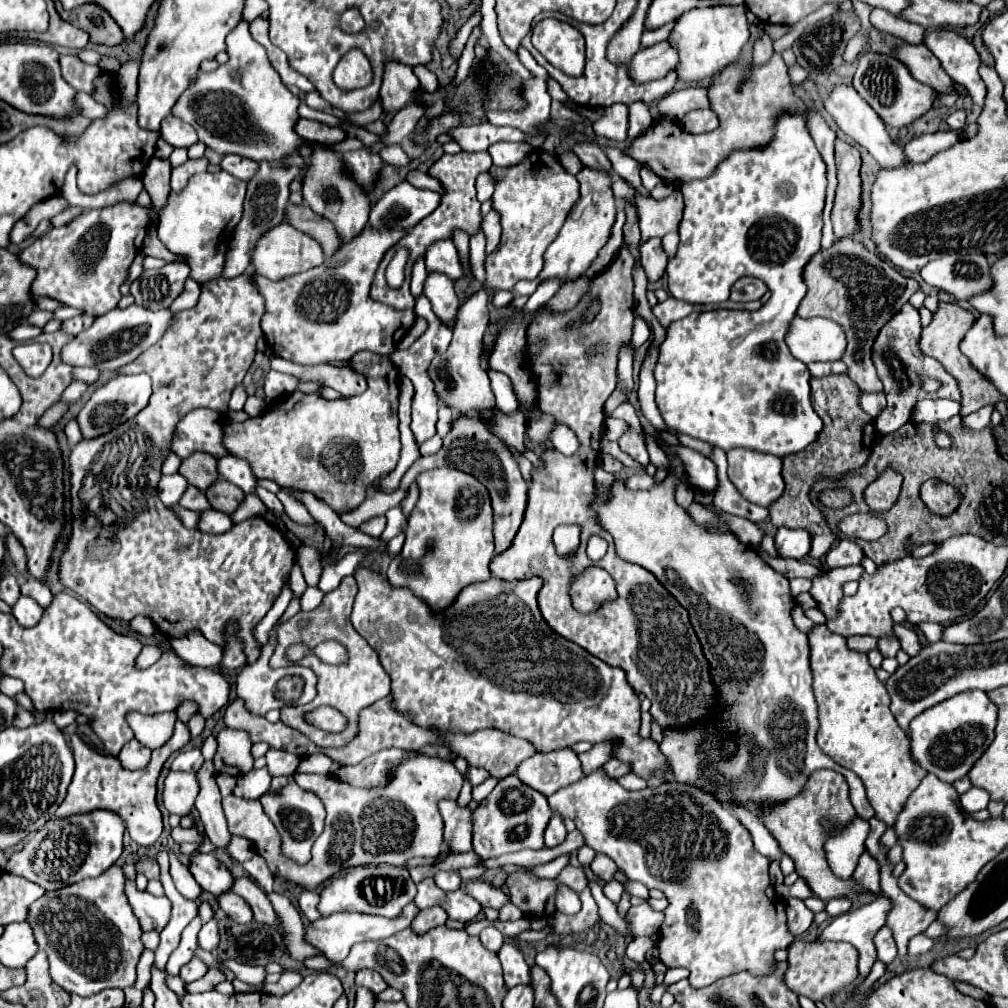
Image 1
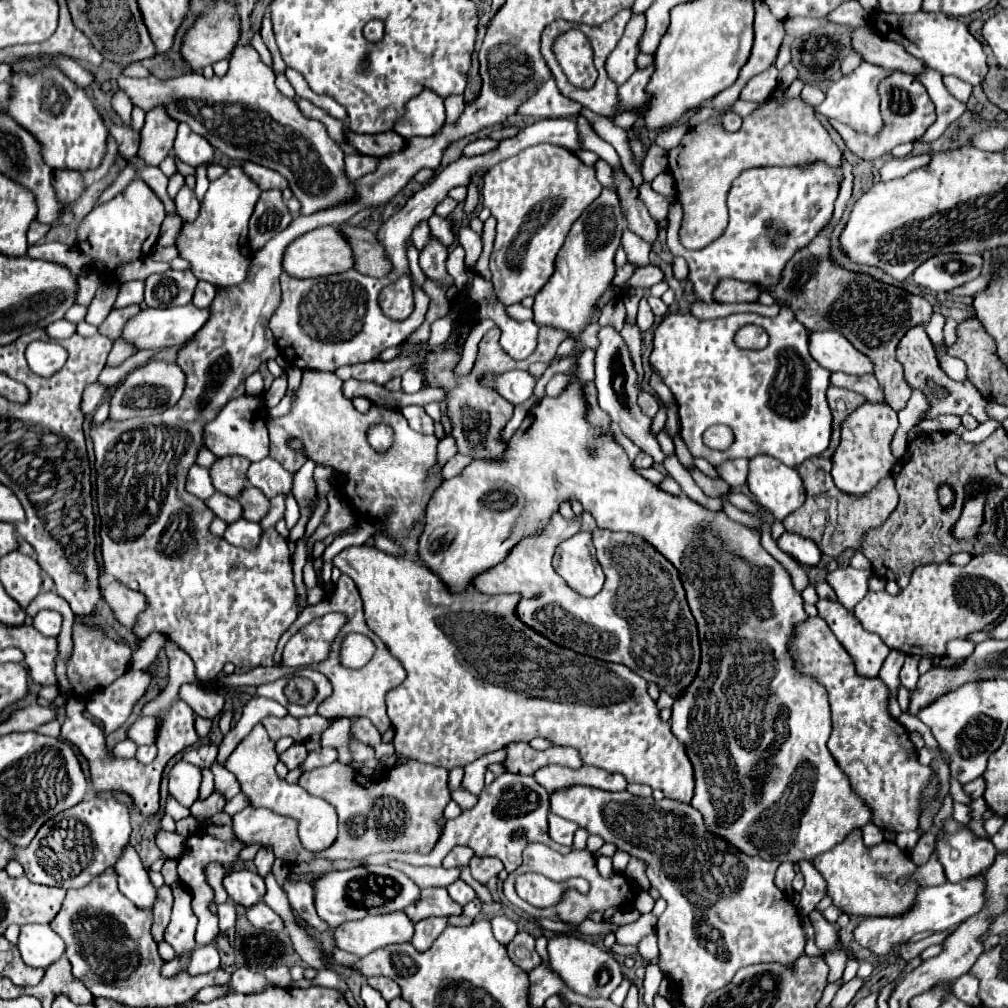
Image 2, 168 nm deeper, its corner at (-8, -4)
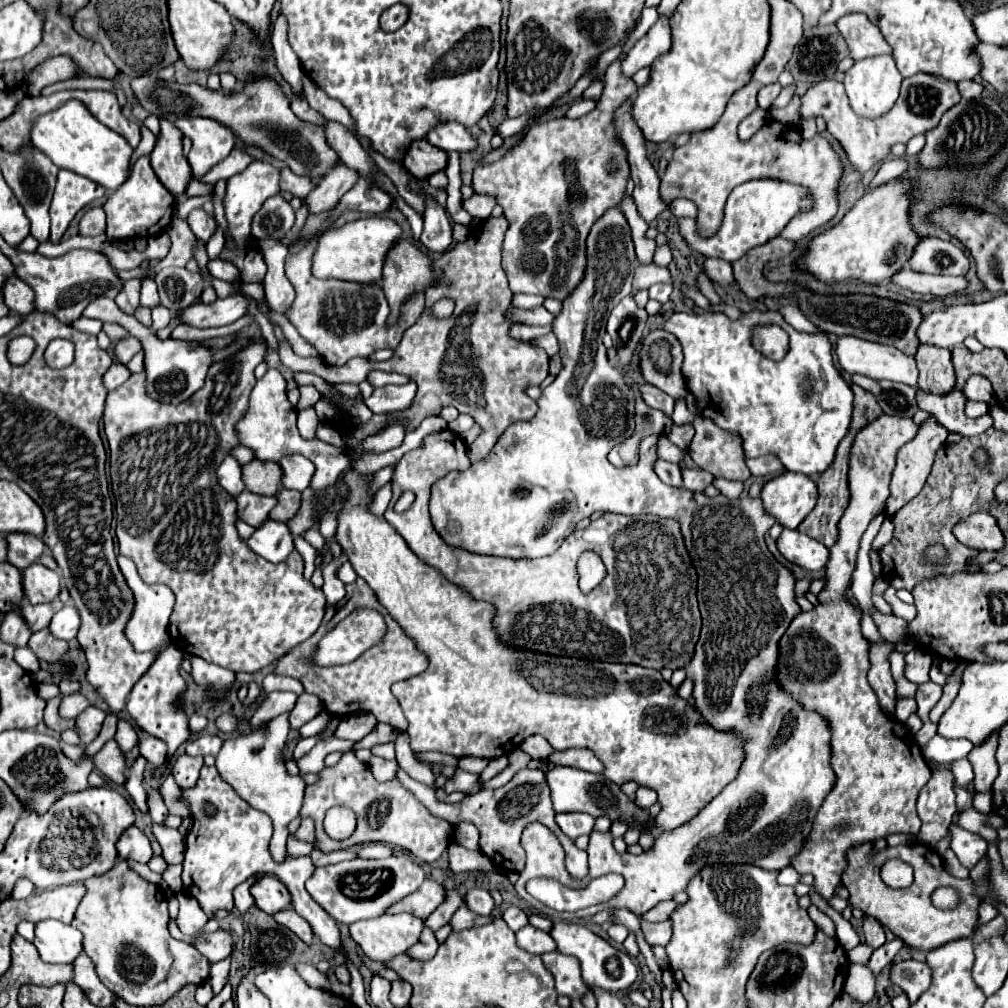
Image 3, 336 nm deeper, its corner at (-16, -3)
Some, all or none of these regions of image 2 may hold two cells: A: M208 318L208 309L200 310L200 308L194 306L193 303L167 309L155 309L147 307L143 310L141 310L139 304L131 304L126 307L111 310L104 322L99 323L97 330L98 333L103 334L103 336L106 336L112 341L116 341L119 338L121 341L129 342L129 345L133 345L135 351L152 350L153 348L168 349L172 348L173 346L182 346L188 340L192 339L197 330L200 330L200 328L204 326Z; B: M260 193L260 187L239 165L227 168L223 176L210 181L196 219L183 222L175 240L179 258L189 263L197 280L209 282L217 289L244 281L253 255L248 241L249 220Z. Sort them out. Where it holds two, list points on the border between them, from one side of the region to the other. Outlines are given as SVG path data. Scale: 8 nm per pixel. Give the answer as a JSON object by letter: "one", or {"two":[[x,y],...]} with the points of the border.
{"A":{"two":[[140,310],[124,323],[118,337]]},"B":"one"}

